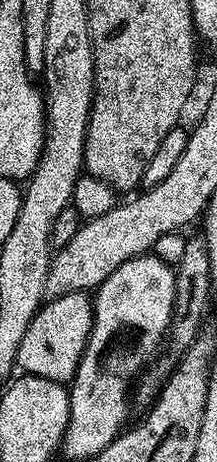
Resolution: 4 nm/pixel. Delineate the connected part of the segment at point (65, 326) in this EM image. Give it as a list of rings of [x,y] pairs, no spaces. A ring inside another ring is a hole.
[[[84,291],[49,299],[35,313],[19,345],[17,367],[24,374],[38,375],[56,383],[68,384],[77,371],[93,328],[93,301]]]

